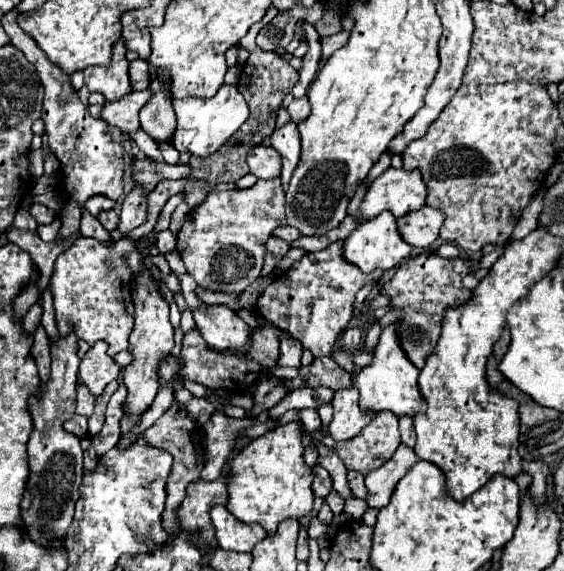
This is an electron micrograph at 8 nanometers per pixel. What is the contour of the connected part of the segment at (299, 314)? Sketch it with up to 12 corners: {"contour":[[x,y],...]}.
{"contour":[[308,253],[260,295],[258,313],[314,357],[332,355],[356,293],[381,278]]}

